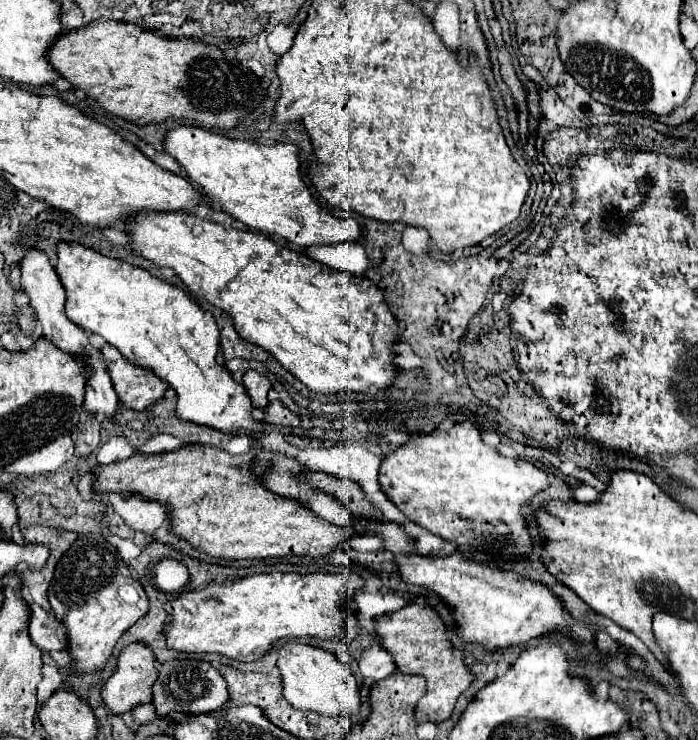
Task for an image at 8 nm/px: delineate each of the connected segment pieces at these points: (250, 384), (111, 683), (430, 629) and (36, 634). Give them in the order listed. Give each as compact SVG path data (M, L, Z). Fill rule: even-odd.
M246 371L244 377L242 377L242 385L246 387L248 397L250 397L254 407L262 407L264 409L268 405L266 395L268 395L272 385L270 385L270 381L264 375L260 375L258 371Z
M130 643L118 657L118 667L114 675L108 679L108 683L102 687L102 699L114 713L126 713L138 703L152 701L150 689L154 687L154 681L158 679L158 659L154 651L146 643Z
M408 603L396 613L388 613L378 619L376 635L382 639L382 645L392 653L396 665L402 673L422 675L426 679L428 691L416 705L416 719L418 723L442 723L450 717L450 711L440 703L456 703L456 699L470 687L474 675L470 673L468 665L464 663L462 651L456 651L448 637L446 625L438 617L434 609L422 609L418 603ZM428 705L430 711L428 711Z
M30 603L30 621L28 621L28 633L34 645L38 645L44 651L62 651L66 649L66 629L60 621L56 621L54 615L46 613L40 605Z

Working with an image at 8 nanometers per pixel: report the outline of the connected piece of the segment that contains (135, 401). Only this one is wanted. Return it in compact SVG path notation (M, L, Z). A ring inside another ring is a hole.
M104 345L102 355L106 359L114 391L118 393L118 399L124 407L144 411L154 405L168 389L166 381L156 377L152 371L126 361L126 357L122 357L116 347Z

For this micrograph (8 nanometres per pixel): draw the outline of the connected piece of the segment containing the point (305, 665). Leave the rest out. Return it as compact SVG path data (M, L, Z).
M286 643L278 651L284 699L296 709L310 709L324 717L352 717L360 713L360 689L352 671L332 653L304 643Z

